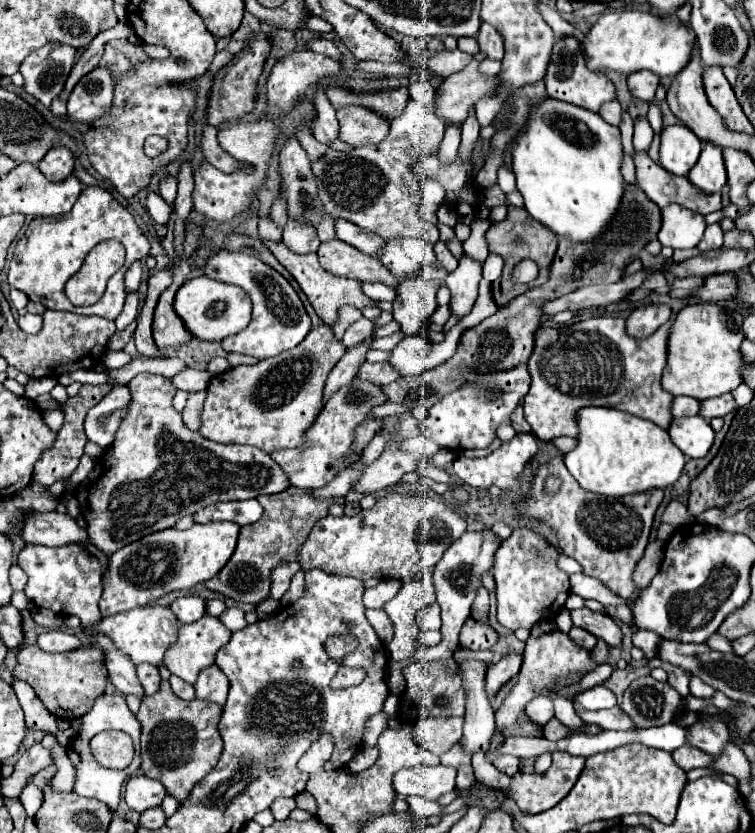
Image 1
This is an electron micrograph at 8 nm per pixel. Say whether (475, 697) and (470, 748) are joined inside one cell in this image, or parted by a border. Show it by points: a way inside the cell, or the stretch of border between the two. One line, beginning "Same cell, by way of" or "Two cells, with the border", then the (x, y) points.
Same cell, by way of (480, 723)

